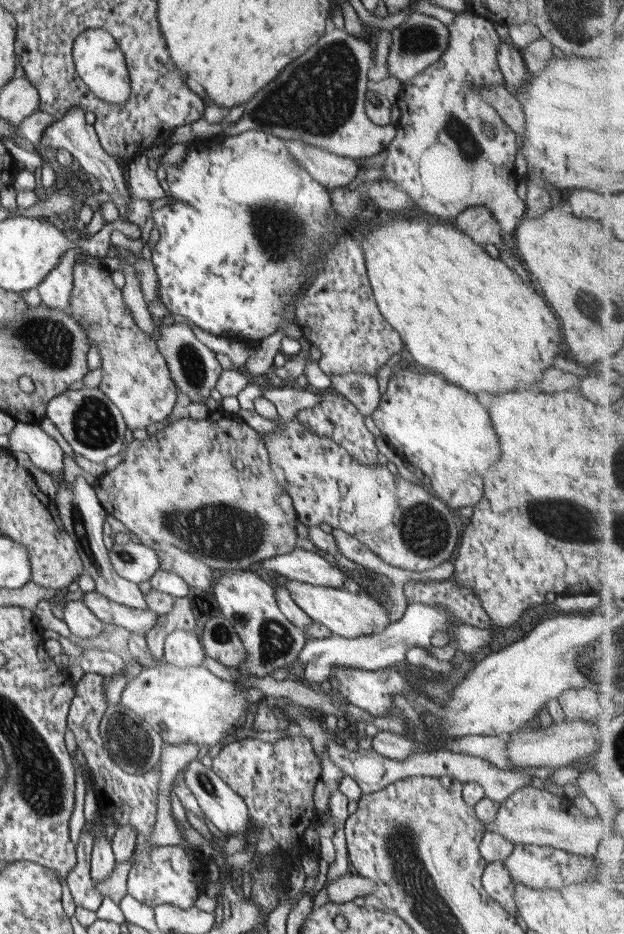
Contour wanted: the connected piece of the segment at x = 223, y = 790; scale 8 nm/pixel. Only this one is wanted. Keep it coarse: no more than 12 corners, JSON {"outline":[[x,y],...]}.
{"outline":[[197,758],[184,784],[213,829],[247,834],[246,801]]}

